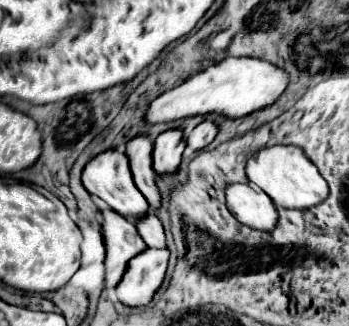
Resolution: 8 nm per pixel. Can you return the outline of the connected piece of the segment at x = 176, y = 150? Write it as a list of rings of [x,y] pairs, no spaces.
[[[171,129],[171,131],[161,133],[155,139],[155,147],[153,147],[153,169],[155,169],[155,173],[159,177],[165,177],[169,173],[177,173],[179,165],[181,165],[183,149],[185,149],[185,141],[181,139],[179,129]]]

